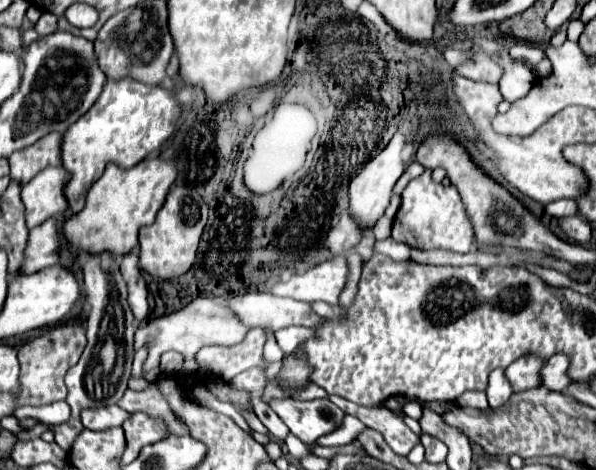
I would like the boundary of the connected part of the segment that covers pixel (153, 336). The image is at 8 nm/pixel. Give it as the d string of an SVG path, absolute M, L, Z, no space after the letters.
M195 299L191 301L187 307L147 321L145 325L141 325L137 329L137 347L149 343L149 369L159 367L159 357L165 351L177 351L185 357L185 365L183 365L183 373L185 375L193 375L197 371L195 365L195 353L205 347L205 345L235 345L241 343L241 339L245 337L245 325L239 323L239 317L235 317L235 313L231 313L225 305L221 305L217 299Z

